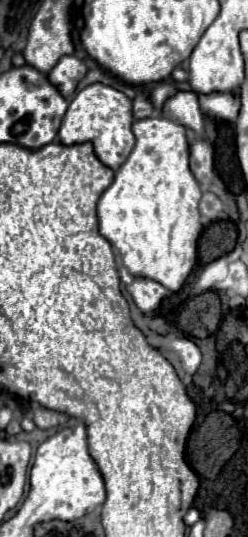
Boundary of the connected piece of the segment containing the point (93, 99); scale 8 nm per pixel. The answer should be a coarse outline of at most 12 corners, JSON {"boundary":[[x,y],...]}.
{"boundary":[[90,84],[58,130],[66,146],[92,142],[118,170],[134,148],[132,102]]}

